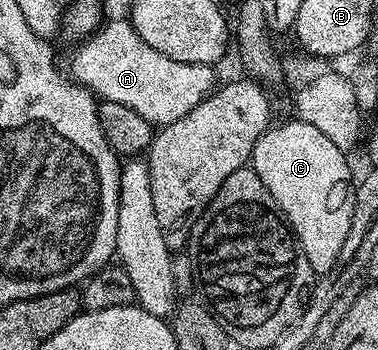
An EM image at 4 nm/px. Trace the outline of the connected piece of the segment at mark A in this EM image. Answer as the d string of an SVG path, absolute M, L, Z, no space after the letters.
M126 17L104 21L94 34L80 42L83 43L71 54L70 77L91 91L96 99L133 108L137 116L145 116L155 128L181 120L181 116L212 93L216 85L216 71L212 67L169 60L169 56L157 52L157 48L149 48L149 44L137 36Z

